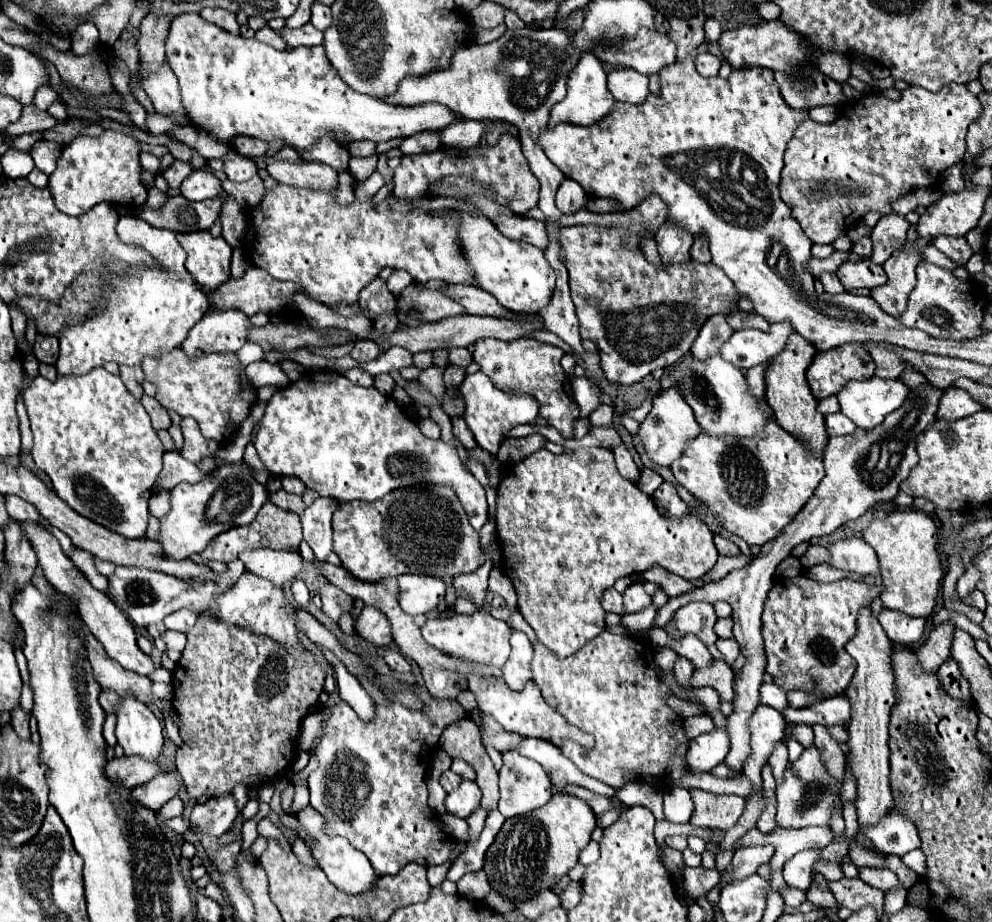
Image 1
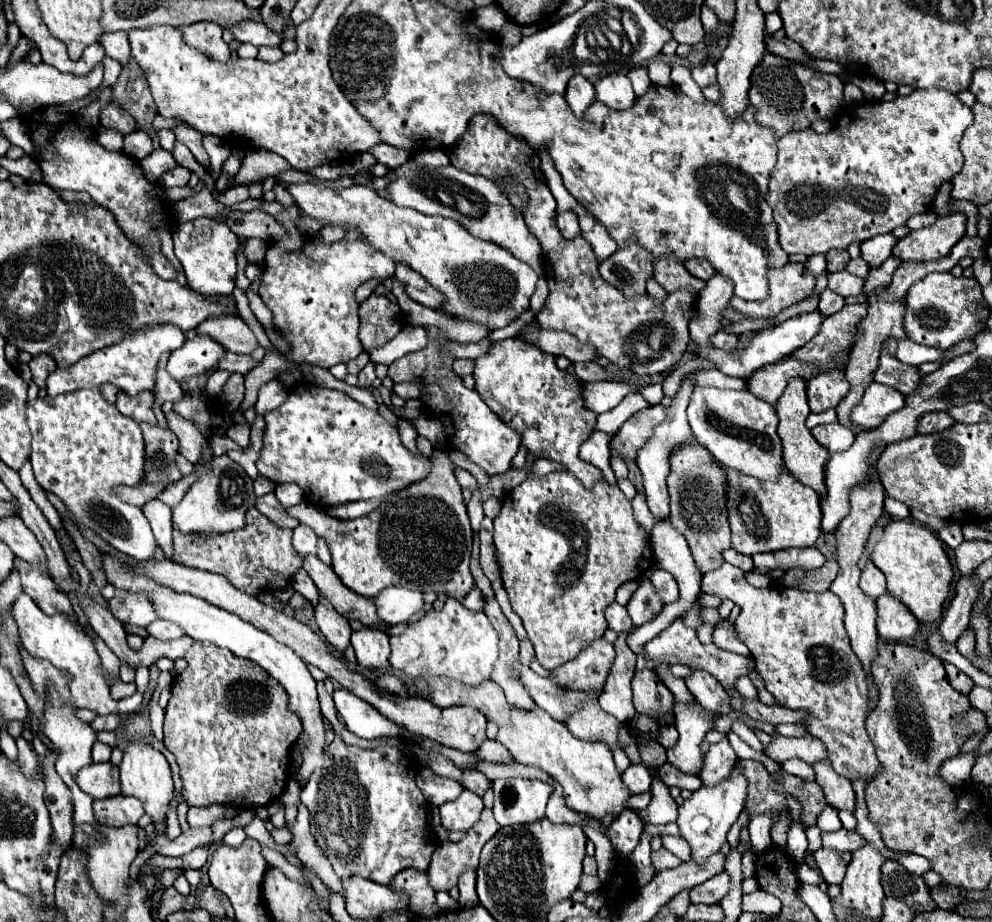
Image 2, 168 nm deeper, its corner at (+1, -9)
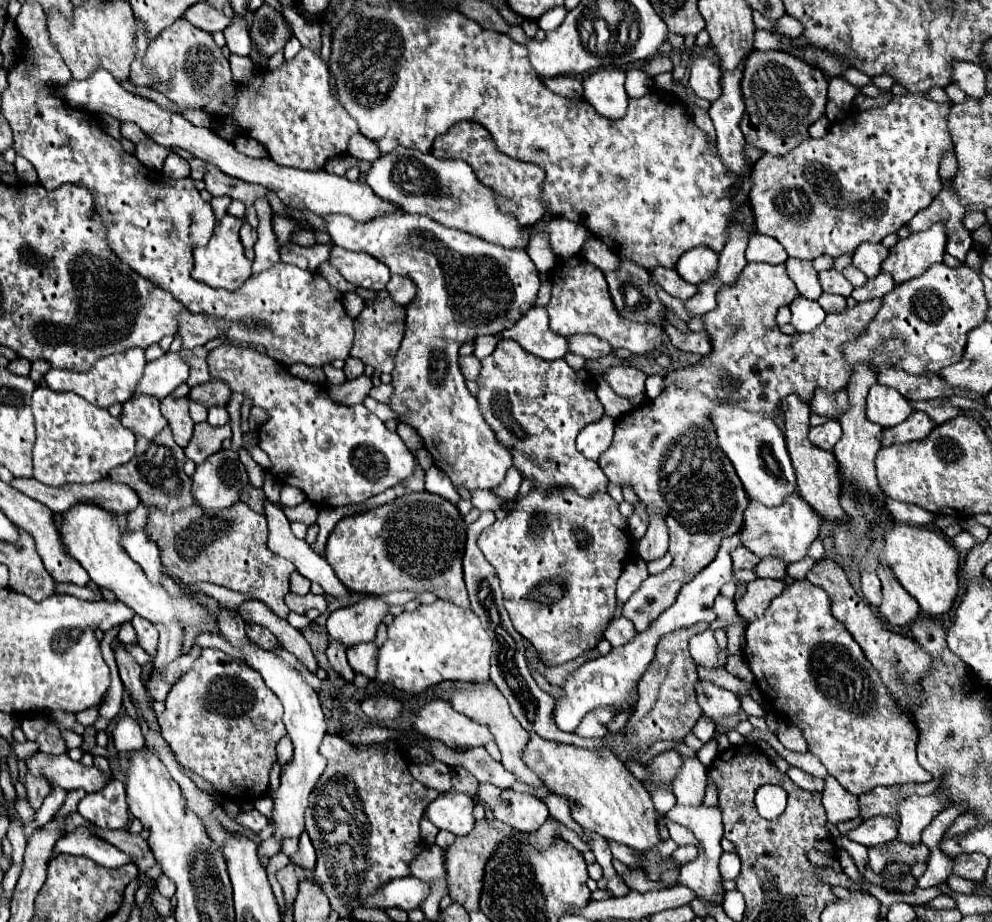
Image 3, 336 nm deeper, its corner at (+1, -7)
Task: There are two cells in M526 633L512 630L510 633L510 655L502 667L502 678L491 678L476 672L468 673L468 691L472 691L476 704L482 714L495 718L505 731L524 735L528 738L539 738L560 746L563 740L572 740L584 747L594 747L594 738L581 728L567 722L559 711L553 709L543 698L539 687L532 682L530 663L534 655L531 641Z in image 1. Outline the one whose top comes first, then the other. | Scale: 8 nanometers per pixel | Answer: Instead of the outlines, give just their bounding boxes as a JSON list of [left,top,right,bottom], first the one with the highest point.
[[502,630,534,691],[466,672,594,748]]

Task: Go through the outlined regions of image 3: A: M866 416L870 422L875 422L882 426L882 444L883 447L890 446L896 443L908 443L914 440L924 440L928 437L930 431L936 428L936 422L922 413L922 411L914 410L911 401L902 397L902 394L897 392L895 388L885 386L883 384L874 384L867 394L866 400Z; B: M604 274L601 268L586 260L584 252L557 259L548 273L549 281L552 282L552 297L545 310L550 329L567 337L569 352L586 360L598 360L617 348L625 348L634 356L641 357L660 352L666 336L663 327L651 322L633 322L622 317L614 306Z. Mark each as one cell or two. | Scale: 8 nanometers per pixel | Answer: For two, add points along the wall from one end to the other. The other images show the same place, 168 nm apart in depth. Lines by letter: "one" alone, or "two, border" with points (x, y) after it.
A: two, border (913, 409), (897, 424), (882, 428)
B: two, border (566, 336), (573, 333), (593, 333), (612, 349)

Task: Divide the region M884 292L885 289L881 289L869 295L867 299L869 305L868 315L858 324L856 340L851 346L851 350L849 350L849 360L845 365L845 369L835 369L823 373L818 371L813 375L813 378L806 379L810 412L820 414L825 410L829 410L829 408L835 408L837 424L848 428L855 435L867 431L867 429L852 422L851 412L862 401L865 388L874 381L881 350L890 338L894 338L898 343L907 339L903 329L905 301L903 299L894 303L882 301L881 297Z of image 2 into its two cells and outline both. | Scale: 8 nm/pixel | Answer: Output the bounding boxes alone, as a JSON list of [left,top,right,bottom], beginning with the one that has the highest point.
[[835,289,907,435],[806,369,850,414]]

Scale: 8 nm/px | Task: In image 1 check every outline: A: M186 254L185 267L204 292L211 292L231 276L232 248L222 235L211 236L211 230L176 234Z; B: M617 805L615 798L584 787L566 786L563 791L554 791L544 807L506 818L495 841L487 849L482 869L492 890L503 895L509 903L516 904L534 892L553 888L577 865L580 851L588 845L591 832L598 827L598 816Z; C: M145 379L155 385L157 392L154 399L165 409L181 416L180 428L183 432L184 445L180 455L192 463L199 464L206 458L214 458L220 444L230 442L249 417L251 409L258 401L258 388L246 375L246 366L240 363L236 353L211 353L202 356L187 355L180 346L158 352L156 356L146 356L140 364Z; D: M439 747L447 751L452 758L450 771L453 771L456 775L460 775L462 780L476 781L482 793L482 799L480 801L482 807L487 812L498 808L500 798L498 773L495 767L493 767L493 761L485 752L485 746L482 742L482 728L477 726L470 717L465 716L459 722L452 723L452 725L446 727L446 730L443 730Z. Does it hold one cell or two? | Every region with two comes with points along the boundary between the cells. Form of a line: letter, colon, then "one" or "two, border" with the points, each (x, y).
A: one
B: two, border (563, 791), (575, 794), (581, 798), (597, 816)
C: two, border (182, 418), (190, 416), (206, 438), (216, 440), (219, 444)
D: two, border (452, 759), (457, 757), (465, 760), (475, 773), (474, 779)

